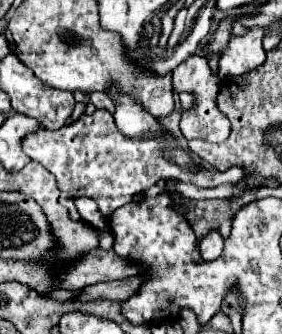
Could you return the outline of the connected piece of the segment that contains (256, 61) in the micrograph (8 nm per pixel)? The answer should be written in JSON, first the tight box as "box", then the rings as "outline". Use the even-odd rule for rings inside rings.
{"box":[220,27,266,79],"outline":[[[252,27],[240,37],[232,37],[232,43],[224,47],[220,57],[220,79],[244,75],[266,61],[266,51],[262,47],[264,27]]]}

